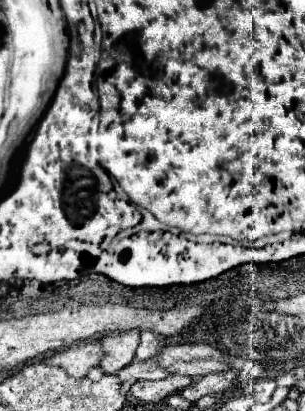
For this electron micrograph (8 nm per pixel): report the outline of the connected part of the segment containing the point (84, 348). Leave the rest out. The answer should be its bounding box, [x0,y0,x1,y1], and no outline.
[47,342,103,378]

